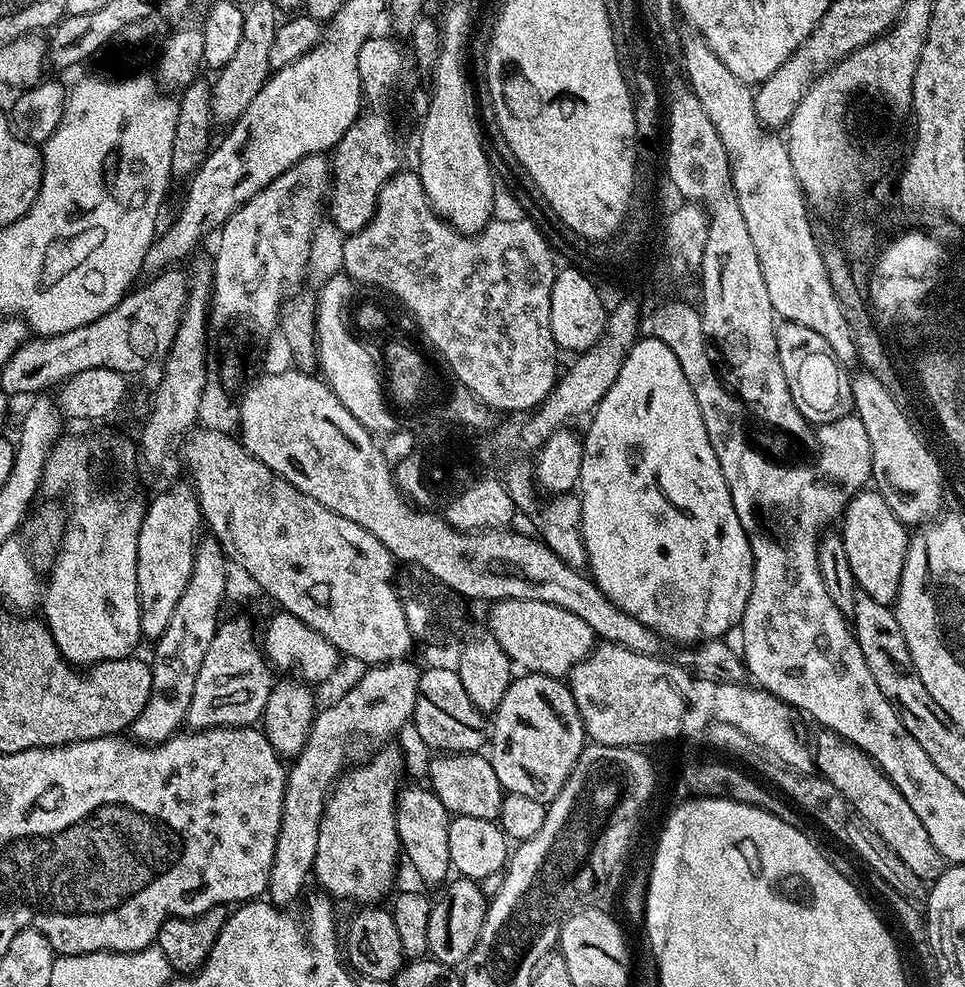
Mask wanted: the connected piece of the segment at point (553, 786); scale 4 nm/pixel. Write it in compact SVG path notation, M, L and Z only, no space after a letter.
M524 674L521 677L521 680L520 677L513 679L506 690L506 698L502 698L494 714L493 720L496 721L493 724L491 721L490 759L494 774L498 774L498 782L505 793L522 794L525 798L534 798L534 802L548 804L562 790L563 784L582 757L584 744L586 745L584 724L580 720L572 691L563 679L535 674Z

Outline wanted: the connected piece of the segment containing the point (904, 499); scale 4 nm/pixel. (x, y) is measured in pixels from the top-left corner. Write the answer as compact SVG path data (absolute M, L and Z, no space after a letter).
M864 374L860 381L853 383L852 398L855 415L860 417L869 434L873 450L871 479L875 487L905 526L927 525L931 516L941 515L940 503L944 500L944 476L935 454L924 445L923 438L908 421L901 402L895 401L871 375Z

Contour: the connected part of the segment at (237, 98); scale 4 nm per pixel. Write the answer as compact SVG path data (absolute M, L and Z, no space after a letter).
M248 20L248 28L242 26L242 42L238 42L238 50L234 50L234 58L226 62L224 68L219 69L220 76L214 80L212 88L212 115L217 121L239 119L248 111L248 107L254 102L254 98L262 90L262 86L268 81L270 69L268 63L273 63L273 48L275 46L275 34L278 20Z

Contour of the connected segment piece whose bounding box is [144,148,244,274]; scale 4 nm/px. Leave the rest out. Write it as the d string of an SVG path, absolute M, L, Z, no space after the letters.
M214 148L208 152L204 163L197 169L191 177L192 190L188 201L184 204L184 209L180 212L180 217L176 220L176 225L163 236L157 239L148 251L144 259L145 269L152 274L160 274L165 271L175 260L180 260L208 231L219 229L228 221L228 217L236 211L241 203L238 198L238 182L244 173L244 164L228 164L224 160L224 152L217 152Z

